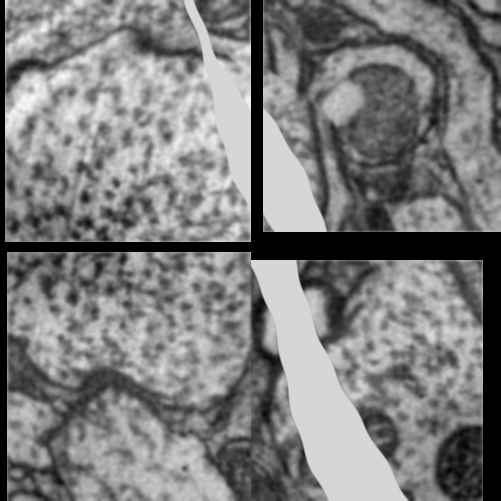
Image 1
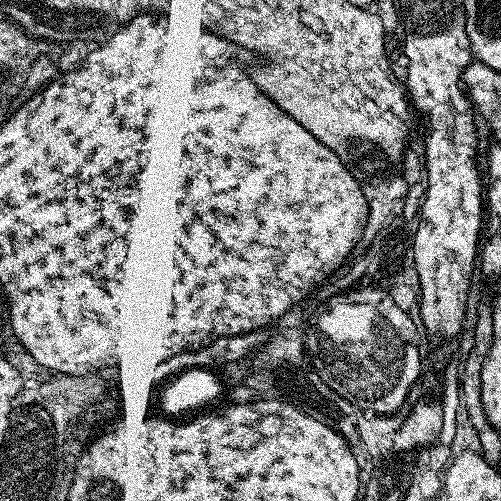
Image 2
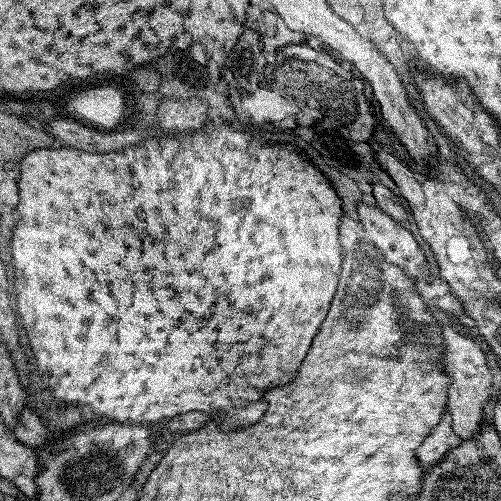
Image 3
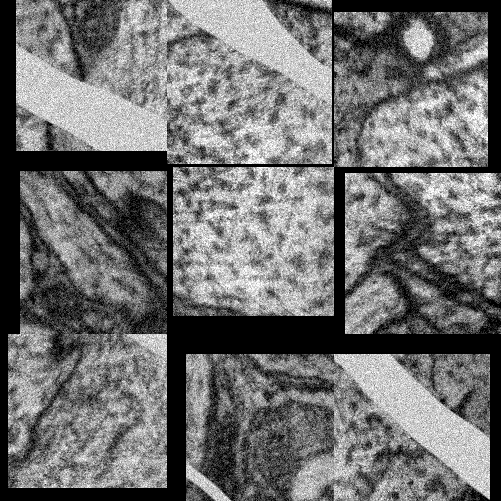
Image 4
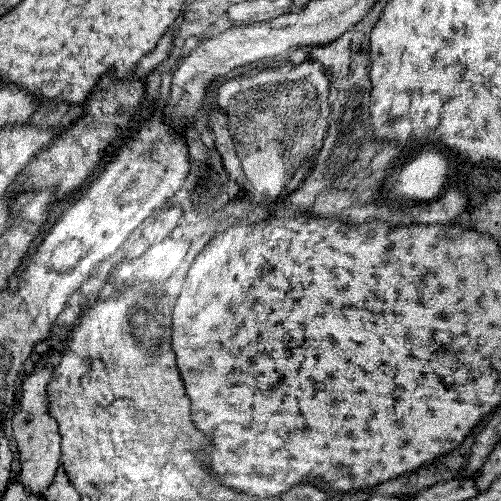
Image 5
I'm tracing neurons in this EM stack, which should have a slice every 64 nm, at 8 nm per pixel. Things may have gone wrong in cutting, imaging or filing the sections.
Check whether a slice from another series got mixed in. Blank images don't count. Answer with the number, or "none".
none

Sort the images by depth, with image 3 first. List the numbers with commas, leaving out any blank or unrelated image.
3, 5, 2, 4, 1

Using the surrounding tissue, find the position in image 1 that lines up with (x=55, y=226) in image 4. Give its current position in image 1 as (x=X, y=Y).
(x=396, y=18)

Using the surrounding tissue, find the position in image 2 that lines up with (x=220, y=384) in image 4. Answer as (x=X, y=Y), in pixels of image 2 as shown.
(x=358, y=443)

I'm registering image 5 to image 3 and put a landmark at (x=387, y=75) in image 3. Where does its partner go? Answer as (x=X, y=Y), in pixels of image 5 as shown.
(x=187, y=74)

